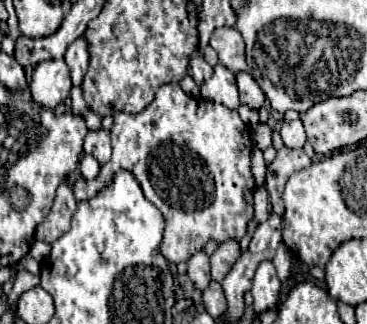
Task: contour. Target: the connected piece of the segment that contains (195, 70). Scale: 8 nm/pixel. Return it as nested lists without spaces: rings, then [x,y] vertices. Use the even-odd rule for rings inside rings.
[[[198,53],[196,57],[190,59],[190,67],[188,67],[188,75],[192,75],[192,79],[196,81],[196,85],[202,85],[204,81],[208,81],[212,77],[212,67],[204,61],[202,53]]]

